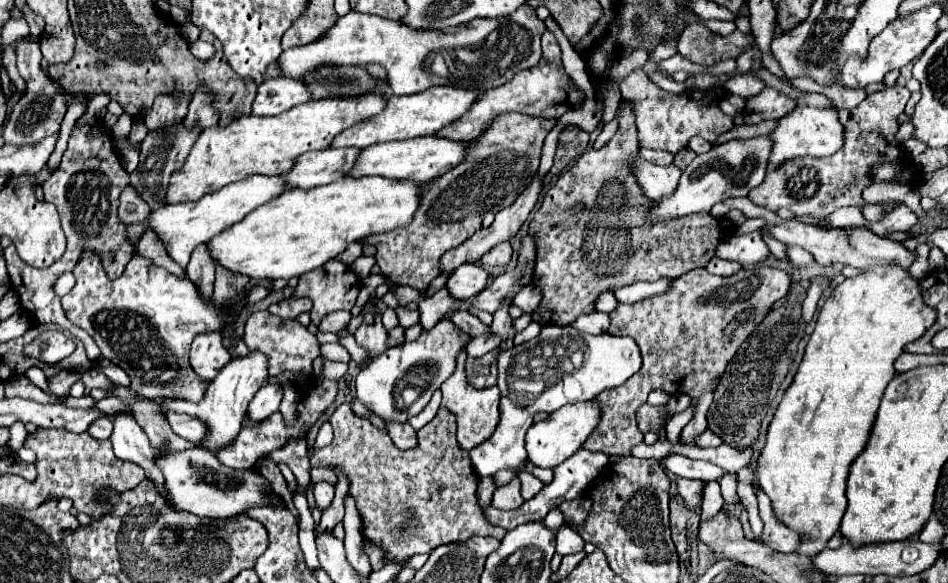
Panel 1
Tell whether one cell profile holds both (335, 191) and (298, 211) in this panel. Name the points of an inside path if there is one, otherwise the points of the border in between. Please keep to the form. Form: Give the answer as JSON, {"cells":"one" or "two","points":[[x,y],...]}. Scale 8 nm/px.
{"cells":"one","points":[[321,196]]}

